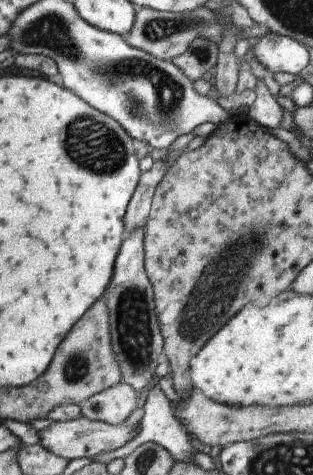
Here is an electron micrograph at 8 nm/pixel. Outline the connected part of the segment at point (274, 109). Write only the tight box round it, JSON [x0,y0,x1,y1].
[248,80,282,130]

